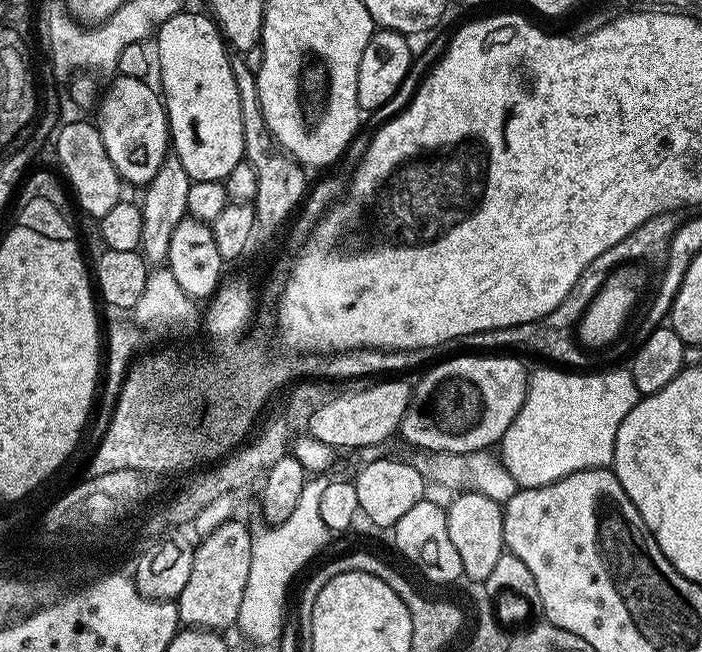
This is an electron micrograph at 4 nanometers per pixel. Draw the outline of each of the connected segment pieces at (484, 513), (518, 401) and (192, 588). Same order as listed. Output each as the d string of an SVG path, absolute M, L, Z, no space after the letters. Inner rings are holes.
M464 490L447 505L446 528L450 530L450 542L454 542L454 550L458 550L458 558L462 558L462 570L469 581L483 581L493 573L494 566L502 558L504 547L504 510L502 505L494 502L494 498L486 498L486 494L478 494L473 490Z
M460 354L464 356L456 356L453 360L444 360L441 364L433 363L427 369L428 373L421 378L420 381L415 381L412 389L412 400L408 403L406 414L400 423L399 435L404 436L404 440L408 444L413 444L411 447L416 450L426 452L483 452L491 449L493 446L499 445L500 440L506 434L506 430L510 426L510 422L514 422L514 418L518 414L518 410L522 410L522 402L528 393L528 382L530 379L529 369L524 369L524 364L519 360L521 357L516 354Z
M233 518L222 522L217 529L201 539L200 544L196 547L194 554L194 567L190 570L190 578L186 581L186 587L182 589L182 594L176 597L174 603L180 609L180 623L189 628L203 628L209 632L223 633L224 628L233 627L238 618L238 610L242 610L242 594L246 594L246 578L250 578L250 550L252 549L252 537L254 535L253 529L248 529L239 518Z

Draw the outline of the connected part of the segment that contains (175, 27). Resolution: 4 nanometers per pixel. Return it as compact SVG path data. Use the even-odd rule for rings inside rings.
M185 10L174 14L165 24L159 25L154 36L154 41L156 40L154 56L157 61L160 59L159 87L162 89L162 99L168 114L171 151L182 162L182 166L186 166L186 174L192 181L223 182L228 179L230 170L234 170L234 166L238 166L245 159L242 106L238 86L234 82L234 70L230 55L228 56L226 41L211 15L201 12Z

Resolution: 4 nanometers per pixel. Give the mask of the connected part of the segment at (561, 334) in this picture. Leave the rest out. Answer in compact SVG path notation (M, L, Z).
M570 290L570 294L566 294L566 298L562 298L562 302L554 310L550 310L550 314L545 316L548 320L538 318L530 322L522 322L518 326L506 326L505 328L495 328L494 330L486 330L485 332L475 332L469 336L463 336L459 340L459 347L464 350L519 350L524 352L537 352L540 356L545 356L545 361L551 362L556 366L567 366L572 370L588 370L593 367L592 356L593 349L581 347L577 343L576 328L579 326L579 320L583 316L583 312L591 304L590 290L586 292L575 292Z

